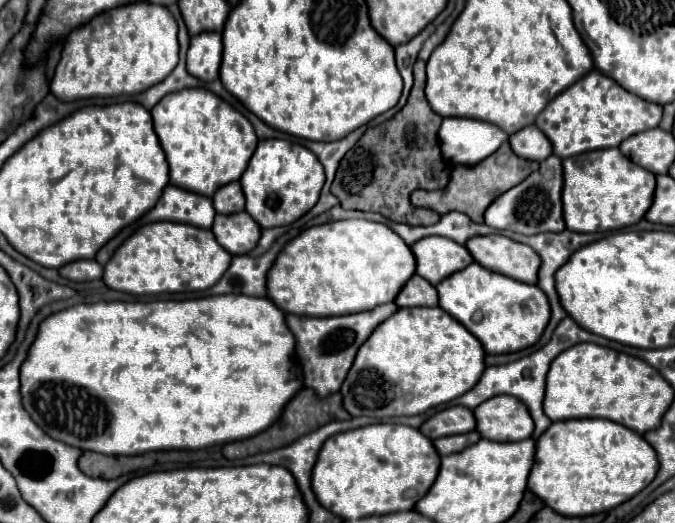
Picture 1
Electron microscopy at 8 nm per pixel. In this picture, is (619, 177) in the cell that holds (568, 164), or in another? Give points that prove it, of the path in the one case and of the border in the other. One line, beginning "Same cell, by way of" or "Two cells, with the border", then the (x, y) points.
Same cell, by way of (602, 189)

